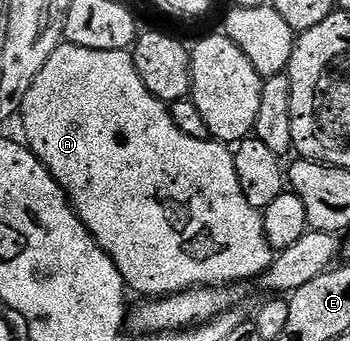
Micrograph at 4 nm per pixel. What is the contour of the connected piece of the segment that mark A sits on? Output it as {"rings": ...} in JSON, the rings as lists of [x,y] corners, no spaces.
{"rings":[[[67,41],[61,43],[58,49],[54,49],[50,61],[42,65],[42,73],[38,73],[34,85],[30,85],[30,93],[26,93],[26,101],[18,119],[19,122],[24,122],[23,142],[35,153],[38,161],[42,161],[54,181],[58,181],[58,185],[64,188],[76,216],[96,238],[100,248],[112,258],[114,265],[118,265],[125,284],[135,294],[137,291],[138,294],[144,295],[140,297],[176,295],[180,291],[190,290],[191,287],[240,285],[245,282],[243,279],[255,280],[272,263],[274,252],[266,237],[263,214],[257,207],[250,205],[250,201],[246,201],[246,193],[238,183],[235,154],[225,144],[213,138],[198,141],[194,137],[186,137],[186,133],[182,133],[182,129],[174,125],[169,104],[154,97],[150,89],[142,85],[142,77],[138,77],[138,69],[128,51],[99,51],[79,47]]]}

